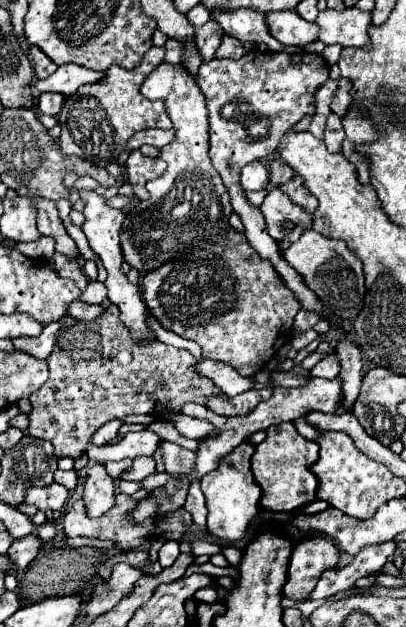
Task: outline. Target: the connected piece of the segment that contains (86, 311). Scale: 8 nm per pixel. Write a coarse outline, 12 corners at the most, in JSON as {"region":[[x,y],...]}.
{"region":[[85,302],[69,304],[67,314],[77,320],[97,320],[103,306],[91,306]]}

